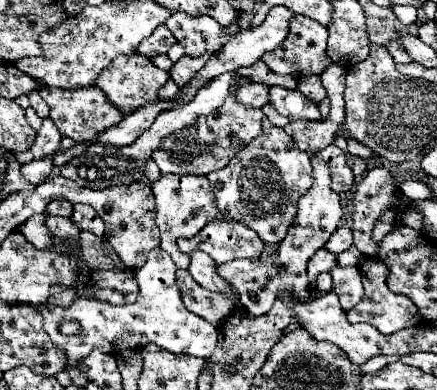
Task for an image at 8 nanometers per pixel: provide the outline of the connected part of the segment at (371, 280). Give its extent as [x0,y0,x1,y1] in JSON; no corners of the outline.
[347,256,421,334]

